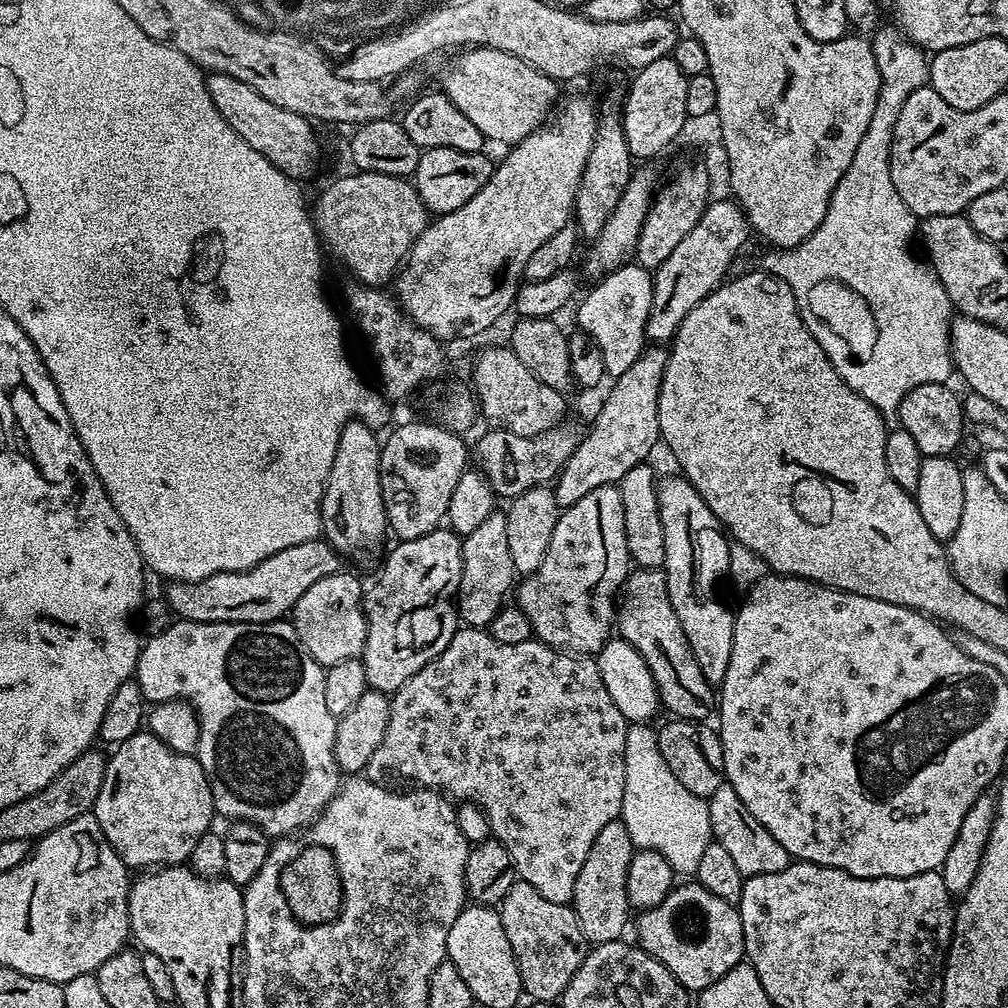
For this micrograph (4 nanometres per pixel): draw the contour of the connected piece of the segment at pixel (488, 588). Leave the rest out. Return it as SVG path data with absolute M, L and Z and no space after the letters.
M493 510L486 522L482 522L482 526L478 526L478 530L474 530L474 534L463 537L462 540L462 578L460 579L460 589L456 591L455 606L459 619L463 621L469 628L485 629L491 624L492 619L500 609L505 607L507 598L514 588L514 581L517 579L518 573L514 566L514 558L510 558L510 545L506 542L506 526L508 525L508 517L503 511Z

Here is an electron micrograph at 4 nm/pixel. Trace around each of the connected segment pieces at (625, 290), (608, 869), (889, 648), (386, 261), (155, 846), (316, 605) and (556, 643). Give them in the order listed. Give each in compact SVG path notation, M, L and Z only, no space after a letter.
M629 262L616 268L606 276L601 276L595 281L596 284L584 296L584 301L580 304L580 309L576 312L576 320L579 331L584 332L602 350L602 362L604 363L605 373L609 377L615 378L626 374L630 366L640 357L641 352L646 347L646 318L650 314L650 298L652 297L652 278L653 273L641 264Z
M623 819L606 822L606 826L598 830L598 838L594 838L594 846L590 846L590 854L586 854L582 870L578 870L578 882L574 882L570 905L576 912L582 934L589 945L619 940L625 935L624 927L627 924L629 927L630 905L626 894L626 870L630 870L633 851L630 830L626 830Z
M766 574L757 584L747 589L744 605L735 609L734 615L734 650L730 650L730 667L726 670L724 683L718 688L718 716L720 712L720 724L718 731L722 742L722 754L724 755L724 778L726 783L734 786L738 798L746 805L746 810L778 838L778 842L788 852L793 861L805 860L816 864L820 868L837 868L854 878L906 878L914 874L926 874L940 870L946 862L946 856L950 853L954 840L958 838L959 830L962 827L963 818L972 806L975 805L980 796L989 791L988 783L995 781L1001 775L1000 767L1002 760L996 757L996 752L980 752L980 748L996 748L996 744L976 744L976 740L968 740L968 732L964 732L964 720L952 720L952 724L960 724L960 728L952 728L948 732L948 696L952 696L952 684L956 688L964 688L964 657L966 654L955 644L953 637L947 632L944 633L939 623L930 615L922 612L915 612L902 606L894 606L890 602L878 602L874 598L862 598L858 594L843 592L837 588L827 588L825 584L815 584L813 580L803 580L797 576L782 576L779 574Z
M357 171L356 176L340 176L333 184L328 184L324 188L324 193L316 200L316 208L311 209L310 215L313 224L316 225L316 235L320 237L323 247L328 248L353 272L355 279L361 284L369 284L372 288L380 288L384 283L391 281L396 273L400 271L400 265L408 256L408 252L414 246L416 239L422 234L424 227L430 223L430 213L428 207L422 202L422 198L418 194L415 183L411 179L402 176L391 176L390 174L374 174L373 172Z
M147 730L138 731L126 738L126 742L115 745L113 752L116 753L107 757L106 774L102 778L102 790L98 790L94 809L98 826L102 826L102 834L106 834L106 842L110 842L118 858L122 858L122 862L132 870L183 865L198 838L202 838L202 834L213 827L210 782L200 761L195 755L187 756L170 750L166 742Z
M341 570L330 574L330 578L322 578L314 582L314 586L310 586L310 590L306 590L306 594L302 594L302 598L298 598L298 602L292 607L290 623L294 626L302 646L306 646L310 658L314 658L314 662L318 662L325 669L338 662L358 660L363 657L368 625L364 617L365 591L365 585L360 585L360 580L354 573Z
M598 486L561 511L542 566L519 581L514 600L516 596L515 603L530 618L532 635L540 643L566 652L595 654L613 635L614 601L629 571L619 487Z

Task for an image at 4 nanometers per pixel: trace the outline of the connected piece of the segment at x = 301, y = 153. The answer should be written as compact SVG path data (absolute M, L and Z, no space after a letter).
M211 73L207 77L210 98L214 106L218 106L218 114L226 118L230 130L243 138L249 146L254 146L262 158L266 158L282 174L291 180L304 182L307 176L316 172L320 164L320 140L316 137L313 121L307 116L299 116L290 110L282 110L282 106L274 106L274 102L262 98L258 90L246 86L246 82L238 82L238 78L230 78L230 74Z

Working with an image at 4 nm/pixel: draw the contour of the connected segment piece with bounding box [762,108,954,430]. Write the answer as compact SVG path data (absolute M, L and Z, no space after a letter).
M874 108L874 115L870 118L870 126L866 130L866 134L862 134L862 142L858 142L858 150L854 150L854 158L850 162L846 174L842 174L842 178L830 198L826 218L820 223L818 230L814 230L814 234L810 234L810 238L806 238L798 246L786 248L772 254L776 256L766 257L764 264L762 264L763 271L782 278L782 282L786 282L786 286L790 286L800 311L800 317L804 319L804 325L808 327L810 334L818 342L818 346L822 346L822 350L830 358L834 370L838 370L838 374L844 379L846 386L850 386L850 390L854 390L862 398L866 398L866 402L870 402L884 415L884 425L889 430L899 425L899 410L902 398L914 386L948 384L951 381L951 376L954 376L952 351L950 350L950 338L948 337L948 329L954 318L954 309L946 290L942 286L942 282L936 277L932 265L925 262L921 257L920 261L916 257L915 250L912 249L912 240L914 244L918 236L918 220L906 206L906 202L902 202L902 198L898 198L898 190L894 190L894 182L890 178L890 150L894 138L894 126L897 122L898 113L888 112L888 108Z

